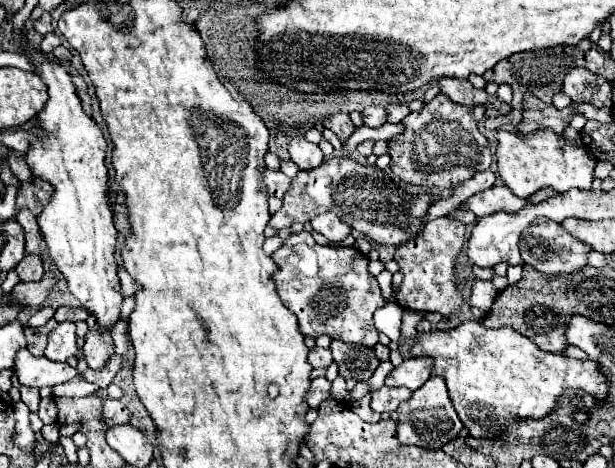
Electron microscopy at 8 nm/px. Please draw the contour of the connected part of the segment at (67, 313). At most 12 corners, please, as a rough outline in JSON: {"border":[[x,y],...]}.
{"border":[[59,307],[55,319],[63,321],[85,321],[89,311],[83,307]]}

